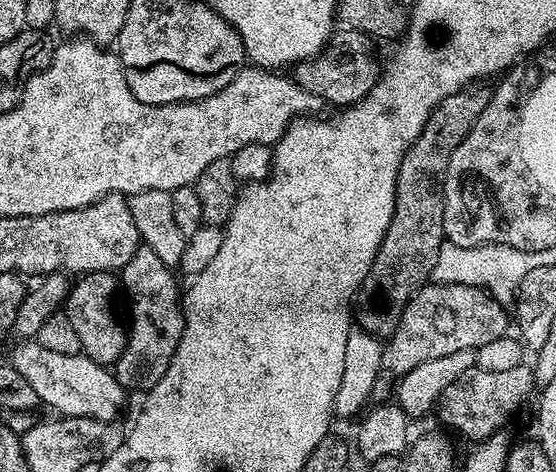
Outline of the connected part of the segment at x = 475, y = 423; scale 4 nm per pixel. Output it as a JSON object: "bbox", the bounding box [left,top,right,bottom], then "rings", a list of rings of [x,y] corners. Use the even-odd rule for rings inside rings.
{"bbox":[437,362,537,442],"rings":[[[524,362],[513,366],[513,370],[481,370],[480,368],[470,368],[465,370],[465,374],[461,374],[461,378],[457,378],[457,382],[452,382],[445,390],[445,394],[441,394],[437,405],[437,413],[455,432],[460,432],[465,439],[470,442],[478,442],[487,440],[494,436],[496,432],[504,431],[511,420],[511,415],[526,402],[531,396],[531,391],[537,388],[537,381],[532,365]]]}

